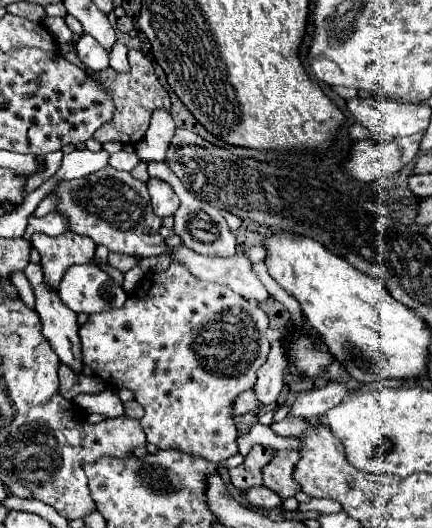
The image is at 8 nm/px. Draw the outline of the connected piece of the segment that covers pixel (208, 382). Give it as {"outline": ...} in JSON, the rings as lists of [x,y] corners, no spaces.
{"outline":[[[172,262],[166,272],[146,274],[140,280],[140,284],[136,286],[136,290],[128,296],[126,304],[120,310],[108,310],[108,312],[102,312],[102,314],[92,314],[88,318],[88,322],[84,326],[80,326],[78,334],[80,334],[80,342],[82,342],[82,360],[84,360],[84,364],[90,366],[92,372],[96,376],[100,376],[102,380],[106,380],[110,386],[128,388],[136,394],[136,400],[144,408],[144,418],[140,422],[142,422],[142,428],[144,428],[146,438],[148,438],[150,444],[156,444],[160,450],[180,448],[180,452],[186,452],[186,454],[192,454],[192,456],[202,456],[204,460],[210,460],[210,462],[222,462],[222,460],[238,454],[238,442],[236,442],[238,436],[236,436],[236,426],[234,426],[234,420],[232,420],[232,402],[240,392],[246,392],[256,384],[256,372],[266,362],[266,356],[270,352],[270,342],[268,342],[266,330],[268,330],[268,316],[264,314],[264,310],[260,306],[254,306],[254,304],[246,302],[242,296],[234,294],[226,286],[212,284],[212,282],[200,282],[182,264]]]}

